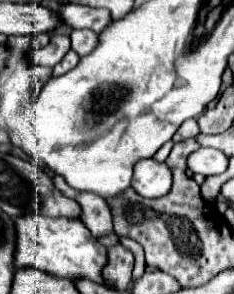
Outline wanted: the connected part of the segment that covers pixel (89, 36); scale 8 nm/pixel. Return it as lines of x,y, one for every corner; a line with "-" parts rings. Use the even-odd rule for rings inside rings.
74,29
70,33
70,41
72,41
72,49
82,57
82,55
90,53
96,47
98,35
92,33
90,29

